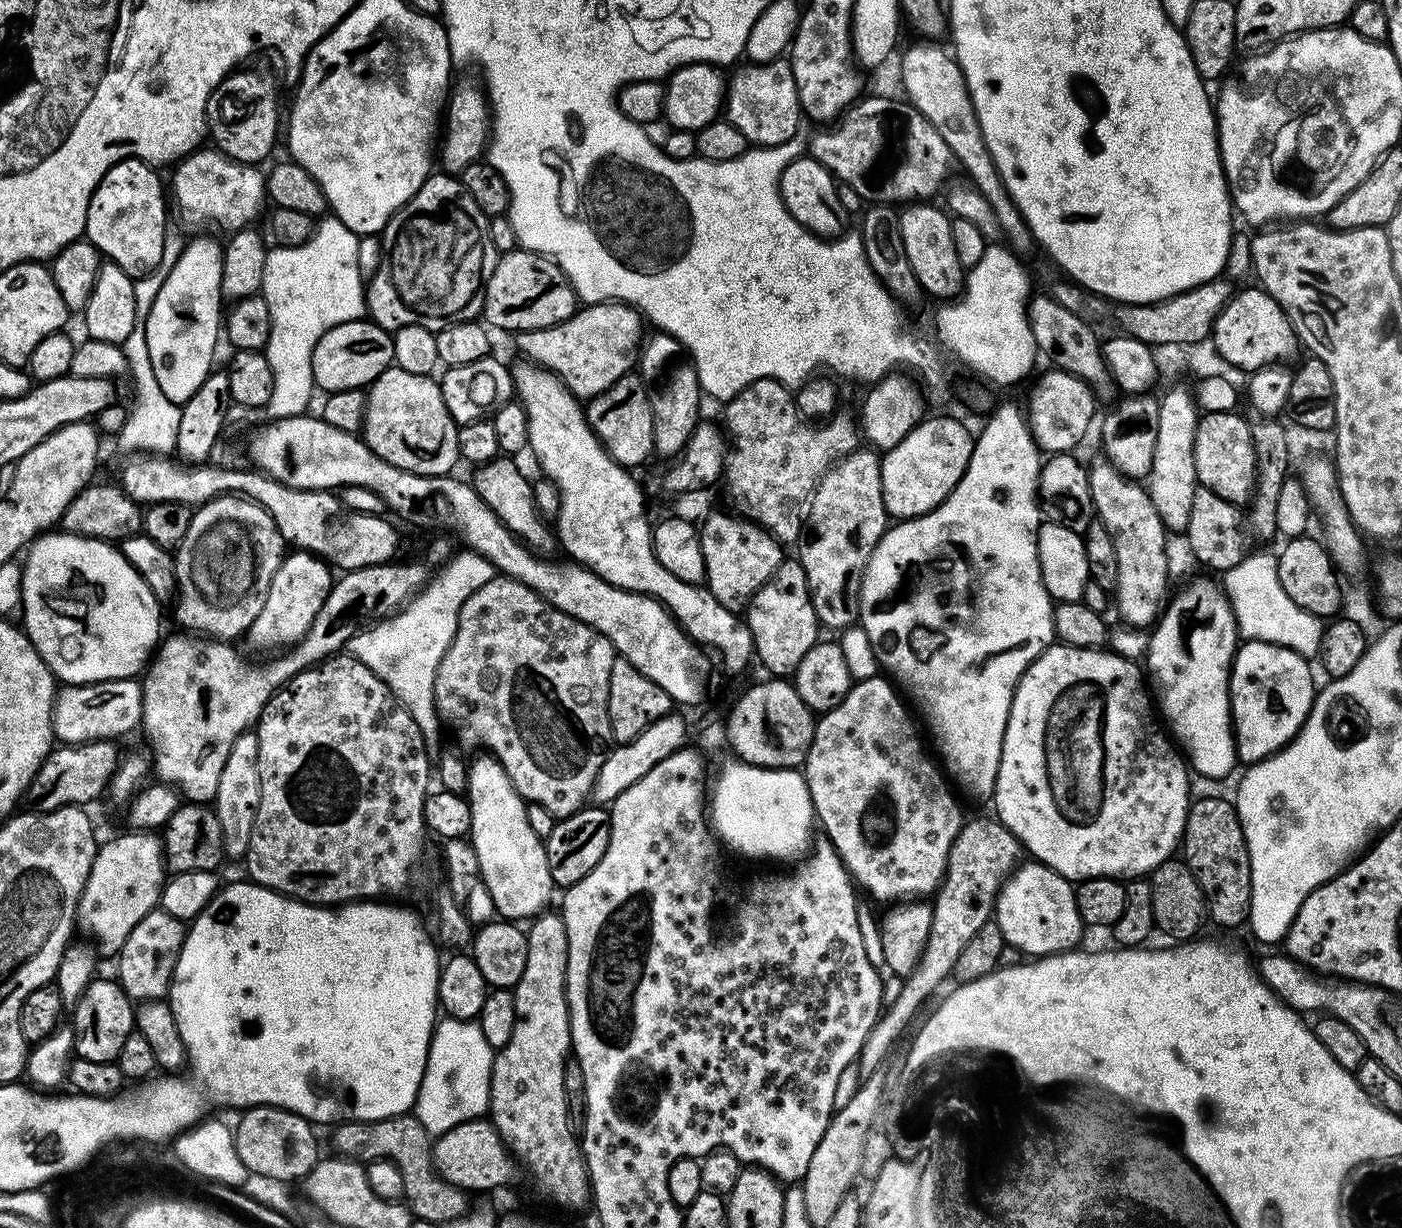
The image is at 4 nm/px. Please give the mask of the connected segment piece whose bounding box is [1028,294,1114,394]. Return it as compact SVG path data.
M1049 294L1033 295L1028 306L1028 320L1032 324L1032 333L1036 339L1037 349L1053 360L1055 367L1062 372L1077 376L1082 382L1092 387L1097 394L1113 391L1114 381L1108 371L1108 363L1104 361L1102 340L1096 337L1095 327L1091 323L1078 318L1060 306Z

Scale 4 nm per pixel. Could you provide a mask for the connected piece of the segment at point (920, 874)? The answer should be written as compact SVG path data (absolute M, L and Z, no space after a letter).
M856 682L838 707L823 713L816 721L812 745L802 765L815 819L819 827L820 824L824 827L824 832L828 835L825 836L827 843L840 855L848 875L874 899L896 902L901 898L908 898L911 892L935 893L944 879L944 871L948 869L950 846L960 833L966 816L960 813L959 802L944 785L946 776L938 767L937 761L924 756L924 748L916 737L911 715L905 720L898 720L898 730L894 732L894 736L884 732L884 736L878 736L874 740L874 756L864 756L864 744L860 736L856 736L858 732L848 730L858 728L858 696L862 696L862 685Z

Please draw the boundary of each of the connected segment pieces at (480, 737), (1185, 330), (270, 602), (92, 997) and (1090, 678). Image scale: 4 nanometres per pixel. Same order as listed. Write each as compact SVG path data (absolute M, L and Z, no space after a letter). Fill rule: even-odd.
M495 578L485 585L482 585L476 592L470 594L460 612L460 624L457 626L457 633L454 634L453 642L442 657L440 665L436 672L435 683L435 702L441 717L452 719L454 727L460 731L460 740L468 748L476 748L481 744L481 749L487 750L494 759L499 762L504 772L508 776L508 781L515 786L517 792L524 797L525 801L540 804L548 812L552 813L556 818L563 818L580 811L585 807L586 801L591 797L592 787L596 784L598 774L604 765L604 759L610 751L610 743L612 732L614 736L614 725L610 714L608 713L608 691L610 690L610 670L614 666L614 662L618 659L618 653L612 647L610 641L604 637L601 632L595 632L588 624L580 624L578 622L571 623L565 638L561 643L554 646L551 650L547 645L540 646L540 640L536 642L534 636L523 632L524 628L528 628L528 632L532 632L532 628L546 628L552 625L553 621L541 616L534 616L534 622L521 622L520 620L520 604L516 604L516 600L524 598L525 590L522 586L516 586L516 580L507 578Z
M1217 278L1208 281L1196 288L1192 288L1188 292L1182 292L1169 300L1163 300L1157 304L1119 305L1114 316L1123 327L1121 329L1125 335L1136 337L1139 341L1149 346L1166 342L1198 343L1211 335L1213 322L1216 321L1217 314L1235 295L1236 286L1233 286L1230 281L1224 279Z
M292 550L280 561L278 570L270 582L266 602L248 628L246 639L260 648L272 648L275 644L295 645L310 630L318 610L322 610L324 599L332 591L333 569L320 557L303 550Z
M93 979L80 993L72 1012L70 1031L74 1037L75 1055L94 1063L113 1063L128 1036L134 1032L134 1004L128 1001L131 1000L129 993L115 979L112 980Z
M1063 642L1053 643L1044 649L1037 660L1024 672L1020 683L1016 685L1016 692L1012 696L1012 705L1008 715L1008 725L1004 731L1004 745L1002 758L998 766L996 779L995 819L1010 830L1020 841L1023 851L1029 852L1033 861L1039 862L1045 868L1051 868L1057 876L1064 876L1067 880L1079 882L1081 880L1095 880L1097 878L1144 878L1147 877L1162 862L1173 859L1172 852L1181 847L1184 839L1184 827L1190 807L1188 796L1188 776L1190 768L1185 757L1180 756L1168 745L1168 740L1156 728L1148 725L1144 715L1148 712L1148 692L1144 689L1144 680L1140 677L1140 668L1135 659L1129 658L1119 651L1104 652L1100 648L1074 648Z

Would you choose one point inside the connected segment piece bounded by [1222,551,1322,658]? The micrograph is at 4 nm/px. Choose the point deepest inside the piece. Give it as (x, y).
(1261, 606)

